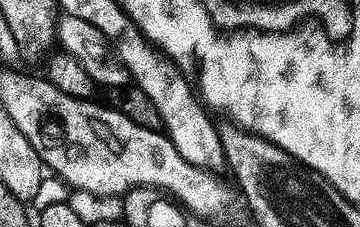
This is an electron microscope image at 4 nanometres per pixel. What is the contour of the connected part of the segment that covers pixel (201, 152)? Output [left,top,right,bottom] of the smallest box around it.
[117,33,225,169]

